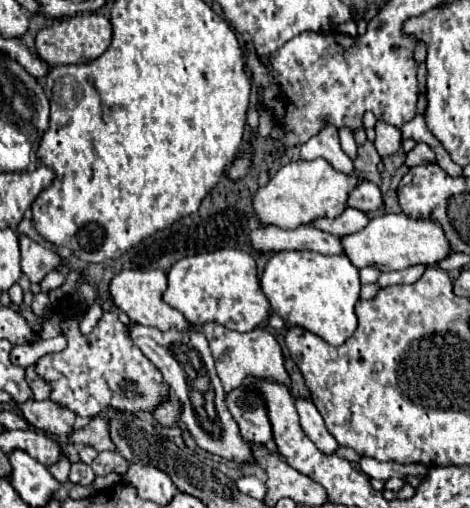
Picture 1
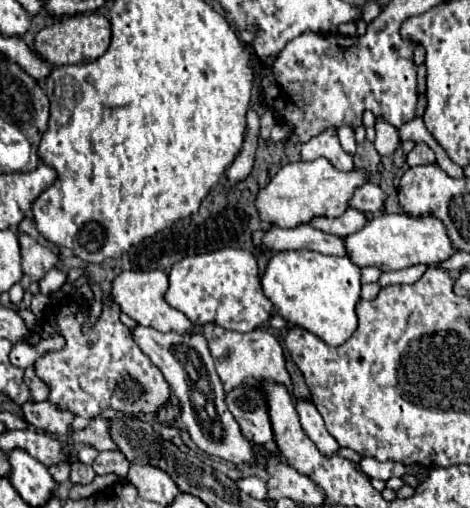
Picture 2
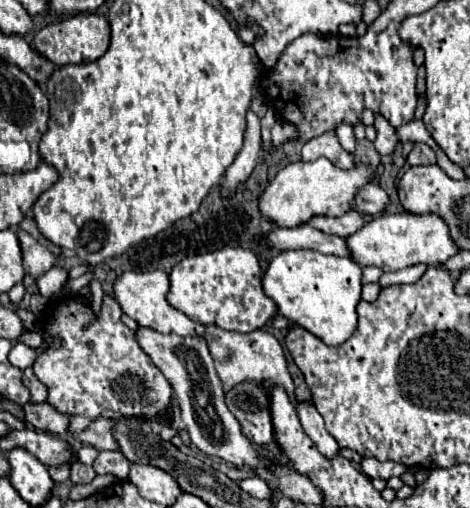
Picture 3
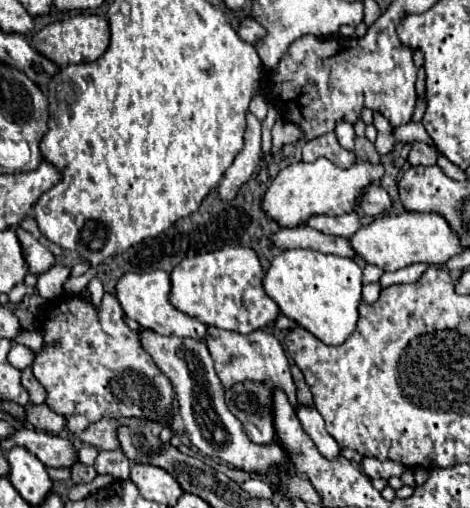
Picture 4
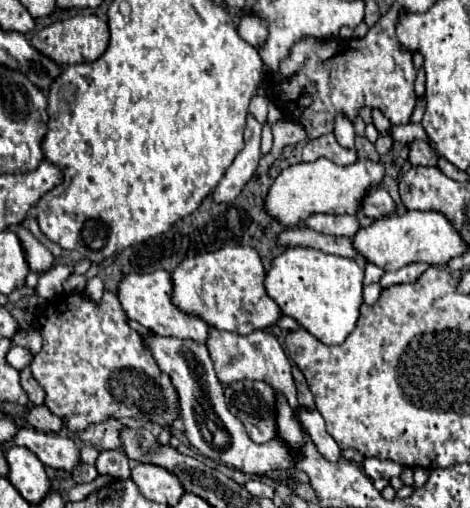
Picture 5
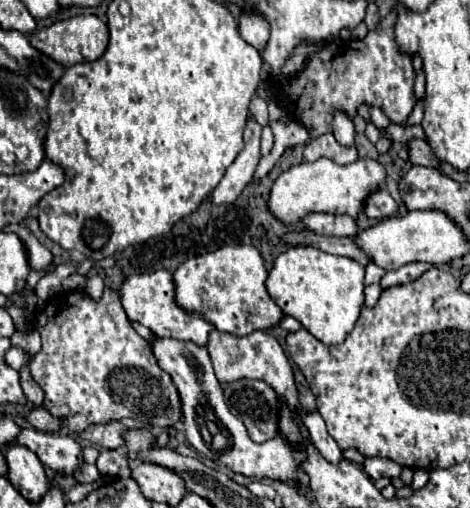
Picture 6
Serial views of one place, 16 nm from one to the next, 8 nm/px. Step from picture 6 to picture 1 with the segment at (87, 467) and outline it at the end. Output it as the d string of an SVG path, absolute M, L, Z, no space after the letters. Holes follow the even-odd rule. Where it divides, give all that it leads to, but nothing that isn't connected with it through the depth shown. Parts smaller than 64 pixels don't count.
M84 462L72 464L72 470L70 470L70 482L72 484L88 486L88 484L92 484L94 478L96 478L96 474L94 474L94 470L88 464L84 464Z

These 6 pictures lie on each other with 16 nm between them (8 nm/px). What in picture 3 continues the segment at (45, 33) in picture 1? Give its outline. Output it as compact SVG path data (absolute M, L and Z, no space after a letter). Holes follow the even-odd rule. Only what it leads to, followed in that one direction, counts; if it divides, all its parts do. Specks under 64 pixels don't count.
M76 14L72 18L54 22L40 32L36 32L32 46L50 62L56 66L66 66L66 64L80 64L80 62L94 62L98 60L110 44L110 26L108 20L98 16L98 14Z

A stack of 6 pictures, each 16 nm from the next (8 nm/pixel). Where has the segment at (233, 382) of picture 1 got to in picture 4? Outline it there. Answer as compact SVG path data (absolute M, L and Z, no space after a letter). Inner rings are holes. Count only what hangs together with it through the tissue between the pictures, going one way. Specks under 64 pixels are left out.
M210 326L206 344L208 344L210 356L214 360L216 374L220 378L220 382L224 384L224 388L230 388L232 384L236 384L240 380L260 380L260 382L270 384L276 390L282 390L294 408L300 406L296 400L296 386L294 386L294 380L290 374L288 358L284 354L280 342L272 334L268 334L264 330L256 330L256 332L250 332L248 336L240 336L236 332L224 332L216 326Z

